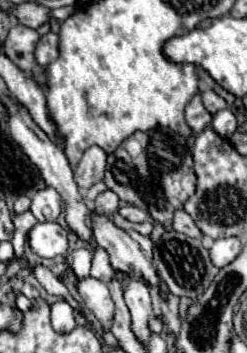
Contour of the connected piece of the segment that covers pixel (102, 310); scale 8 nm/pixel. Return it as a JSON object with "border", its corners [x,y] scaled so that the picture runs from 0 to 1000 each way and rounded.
{"border":[[[344,788],[312,805],[312,827],[336,844],[352,878],[401,907],[417,941],[449,941],[457,929],[457,850],[441,839],[433,805],[385,788]]]}

